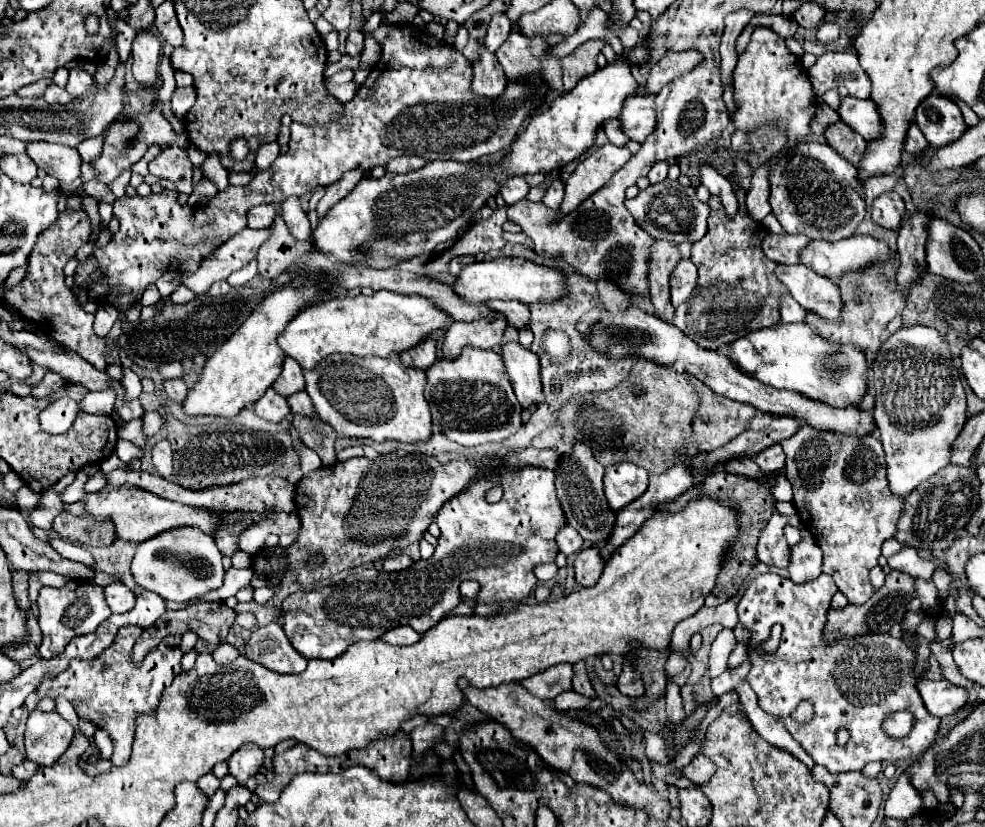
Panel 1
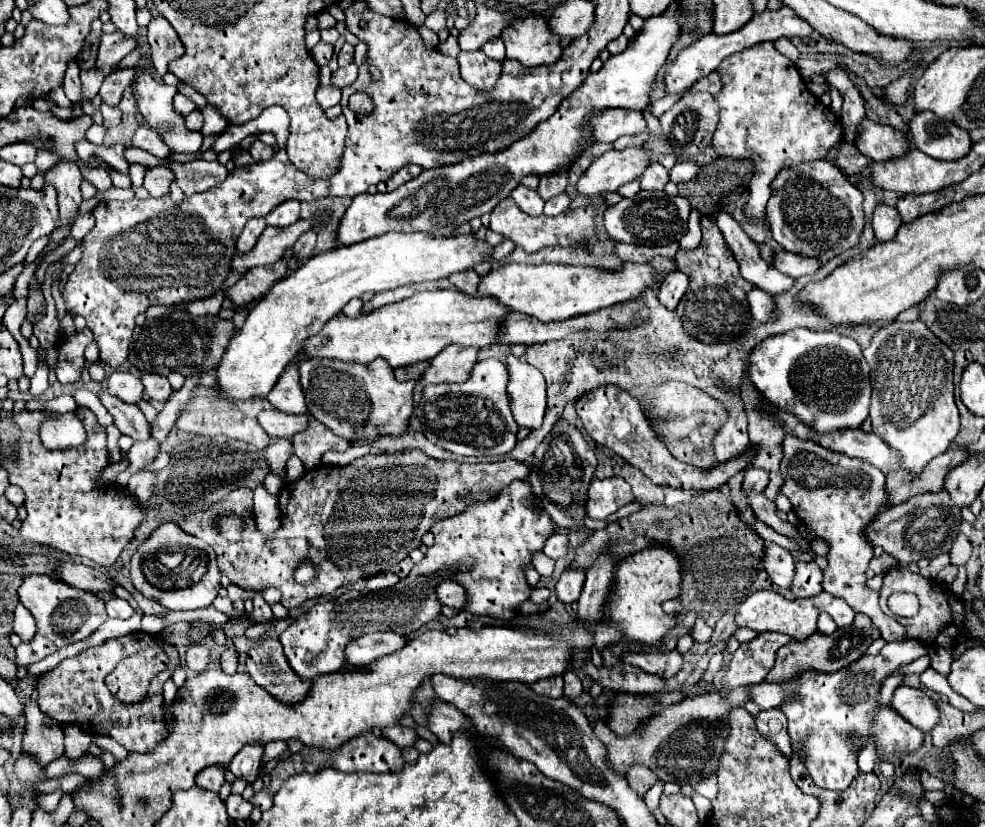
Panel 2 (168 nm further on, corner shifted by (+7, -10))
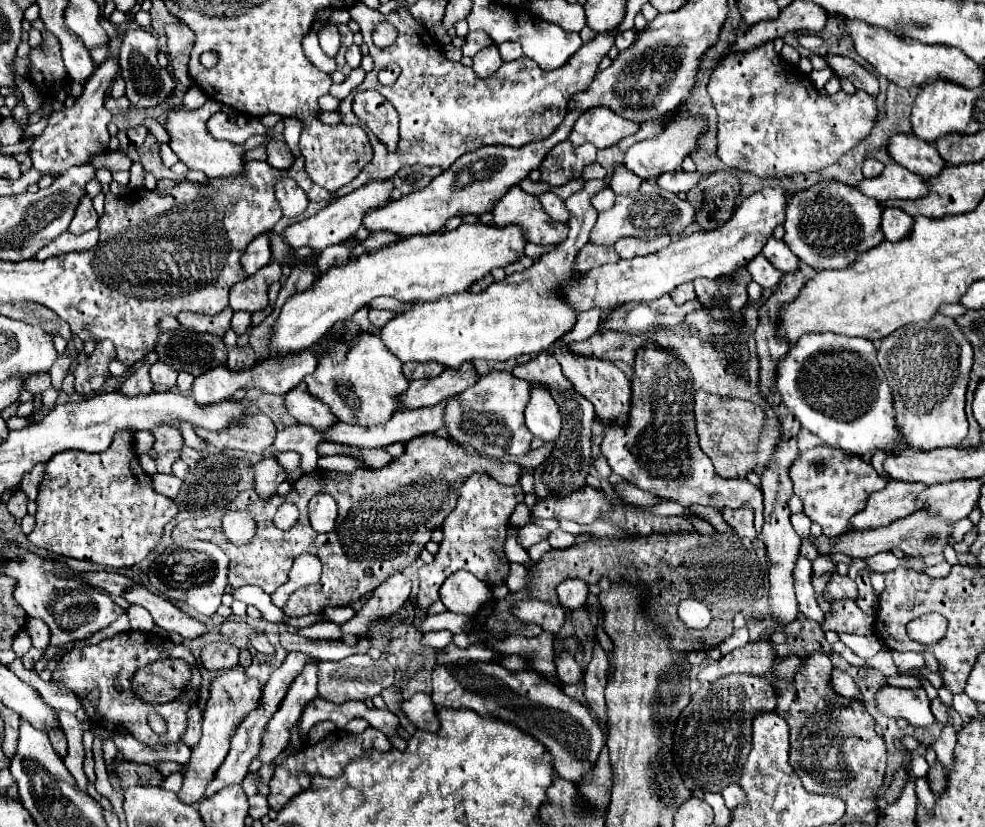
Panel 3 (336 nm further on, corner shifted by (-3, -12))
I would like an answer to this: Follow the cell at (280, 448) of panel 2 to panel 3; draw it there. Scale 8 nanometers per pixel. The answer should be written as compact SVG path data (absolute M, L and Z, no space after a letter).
M266 457L260 463L256 463L254 473L256 473L256 493L262 497L276 495L276 487L280 483L288 481L288 477L284 477L284 469L280 469L280 463L276 461L276 457Z

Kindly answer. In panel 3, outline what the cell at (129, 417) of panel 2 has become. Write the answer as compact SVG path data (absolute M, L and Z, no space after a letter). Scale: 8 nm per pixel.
M160 425L160 429L150 431L154 435L154 451L156 453L166 453L166 451L180 451L182 447L182 435L176 427L170 425Z

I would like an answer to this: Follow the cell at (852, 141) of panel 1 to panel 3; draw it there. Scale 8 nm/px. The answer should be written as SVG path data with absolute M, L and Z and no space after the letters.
M866 159L864 165L862 165L864 177L876 177L876 175L882 173L882 169L884 169L884 163L880 163L880 161L876 161L876 159Z

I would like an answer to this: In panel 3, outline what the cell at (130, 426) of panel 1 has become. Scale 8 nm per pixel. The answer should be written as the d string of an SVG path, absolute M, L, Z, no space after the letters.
M168 451L168 453L164 453L164 455L156 455L154 461L156 461L156 469L158 469L158 473L170 473L172 463L174 463L180 455L182 455L180 451Z

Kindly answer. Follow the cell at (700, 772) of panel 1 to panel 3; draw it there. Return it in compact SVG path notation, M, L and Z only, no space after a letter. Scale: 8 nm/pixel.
M728 785L728 787L724 787L724 789L720 791L720 795L724 797L728 809L734 809L736 805L744 803L744 791L740 789L740 785Z

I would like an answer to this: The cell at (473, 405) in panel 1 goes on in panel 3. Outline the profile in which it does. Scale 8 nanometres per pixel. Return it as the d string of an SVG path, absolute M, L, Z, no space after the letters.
M490 371L476 385L446 399L444 427L452 441L468 451L476 451L490 459L506 455L524 455L530 449L532 433L524 423L524 407L530 399L530 385L524 379L512 377L510 371Z

